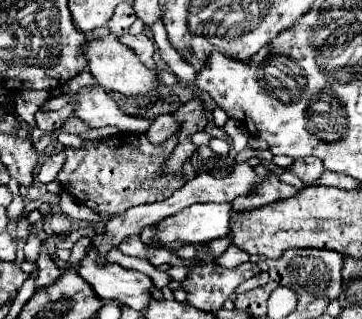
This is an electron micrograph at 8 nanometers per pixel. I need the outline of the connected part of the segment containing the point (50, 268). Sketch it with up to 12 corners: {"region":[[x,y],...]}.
{"region":[[45,247],[37,259],[37,289],[57,281],[61,269]]}

